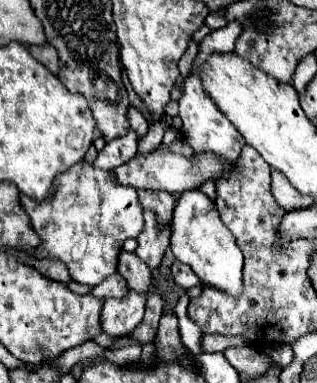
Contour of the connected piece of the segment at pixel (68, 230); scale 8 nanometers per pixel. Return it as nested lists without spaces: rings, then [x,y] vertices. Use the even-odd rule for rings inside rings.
[[[77,162],[67,172],[55,178],[55,192],[49,200],[37,202],[29,196],[21,196],[21,204],[29,214],[35,232],[41,236],[41,244],[35,248],[35,258],[59,258],[69,266],[71,278],[97,286],[117,270],[117,256],[127,238],[137,238],[143,230],[143,208],[137,200],[135,188],[121,186],[111,178],[111,172],[97,170],[89,162]]]

